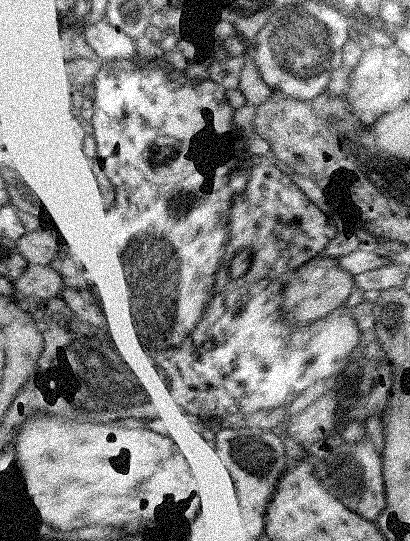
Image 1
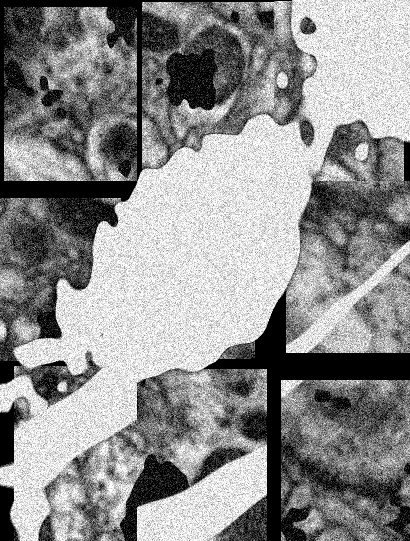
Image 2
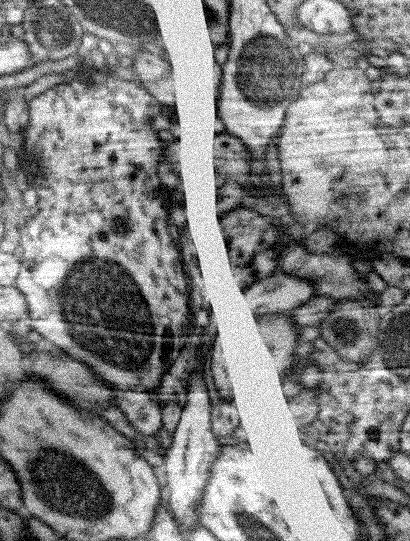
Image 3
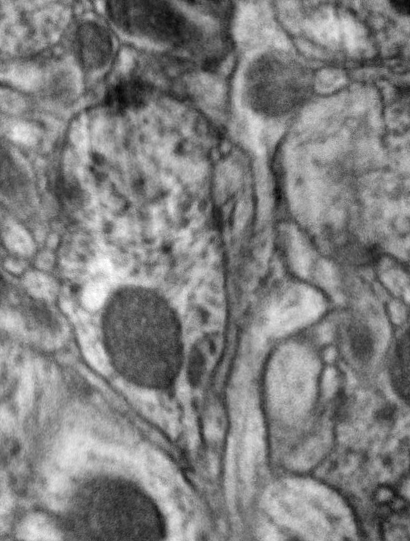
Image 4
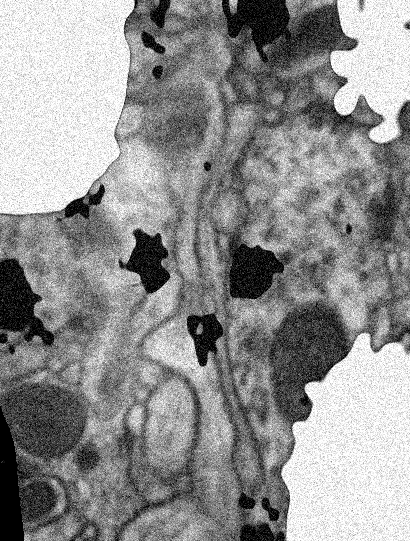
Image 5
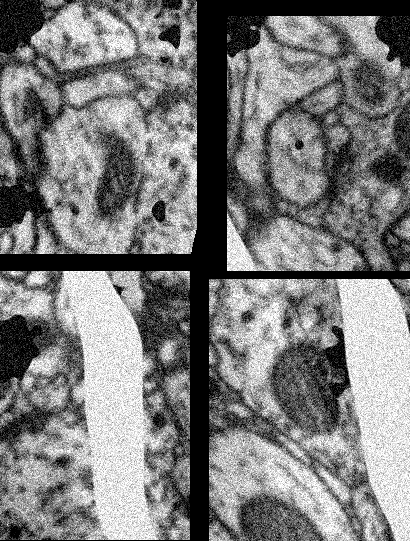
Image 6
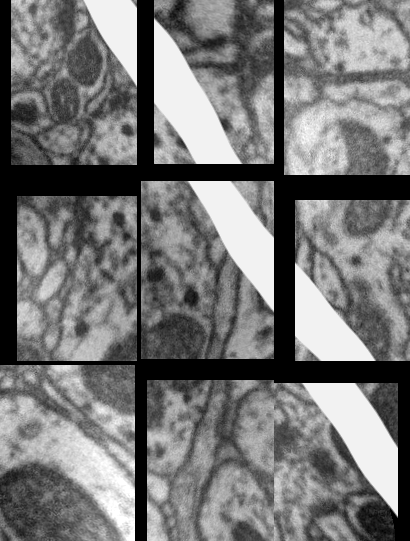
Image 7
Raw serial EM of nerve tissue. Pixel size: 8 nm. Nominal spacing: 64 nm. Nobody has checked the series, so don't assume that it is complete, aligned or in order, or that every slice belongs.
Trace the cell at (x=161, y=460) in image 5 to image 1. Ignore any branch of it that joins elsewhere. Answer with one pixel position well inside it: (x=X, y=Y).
(x=320, y=288)

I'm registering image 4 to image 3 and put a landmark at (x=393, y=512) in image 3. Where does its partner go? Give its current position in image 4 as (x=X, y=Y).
(x=409, y=538)

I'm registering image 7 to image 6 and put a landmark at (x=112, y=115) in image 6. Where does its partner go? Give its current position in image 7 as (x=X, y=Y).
(x=369, y=118)

